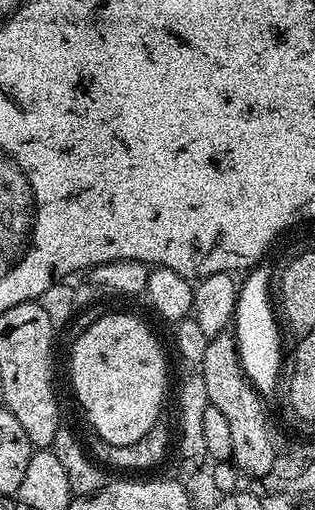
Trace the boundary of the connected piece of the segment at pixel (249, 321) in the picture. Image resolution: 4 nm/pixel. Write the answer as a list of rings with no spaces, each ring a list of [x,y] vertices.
[[[260,263],[254,266],[244,277],[247,278],[241,281],[239,285],[239,302],[235,308],[233,322],[235,341],[239,344],[239,362],[242,363],[243,370],[247,373],[247,378],[251,381],[251,384],[259,390],[260,394],[268,395],[267,393],[273,392],[279,385],[279,360],[283,357],[283,345],[279,342],[279,325],[275,322],[274,311],[271,310],[271,297],[273,301],[271,269],[267,266],[267,263]]]

